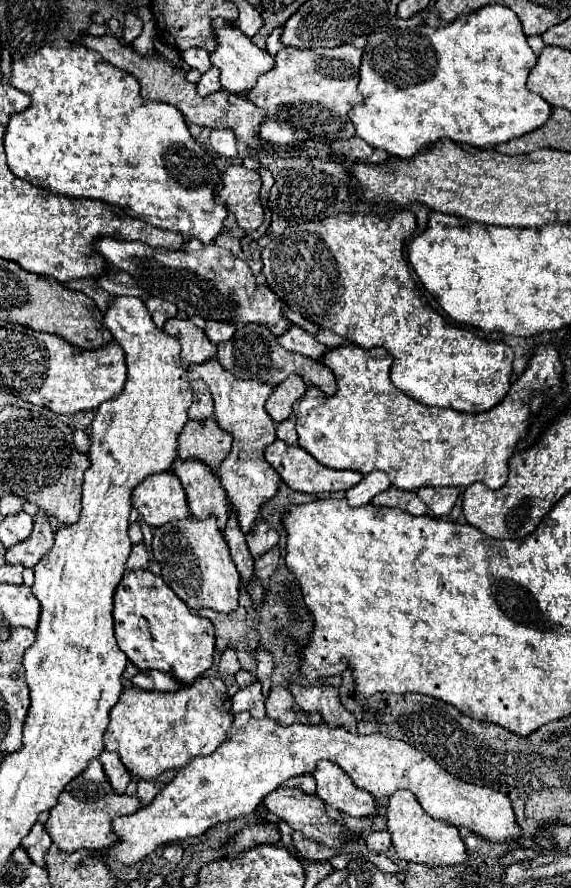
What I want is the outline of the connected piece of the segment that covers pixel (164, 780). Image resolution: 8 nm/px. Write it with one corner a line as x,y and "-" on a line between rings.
171,769
169,773
163,773
163,775
159,775
155,781
147,781
147,779
139,779
139,783
137,783
137,797
145,803
145,805
149,805
153,799
155,799
155,795
161,791
161,787
165,787
167,783
169,783
169,779
173,779
173,775
175,775
177,771
175,769

